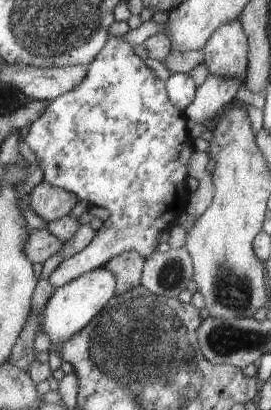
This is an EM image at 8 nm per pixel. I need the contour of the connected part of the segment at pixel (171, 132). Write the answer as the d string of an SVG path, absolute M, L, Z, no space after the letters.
M124 36L111 37L107 41L107 45L100 51L98 57L88 65L88 73L86 74L86 79L82 81L82 85L76 87L74 91L70 91L70 93L65 93L62 97L58 97L56 101L51 101L48 111L31 125L25 137L25 141L36 155L36 161L40 167L44 169L44 173L46 173L45 180L48 181L48 183L72 191L72 193L78 195L80 200L89 200L90 203L98 207L104 207L109 213L109 217L106 221L103 221L103 226L97 234L93 236L92 241L81 252L63 260L51 273L49 280L55 289L64 287L64 285L74 281L74 279L78 279L81 275L104 267L113 257L118 257L118 255L122 253L138 251L138 253L142 253L142 255L146 257L152 255L152 253L157 251L158 245L160 245L160 241L158 241L160 235L162 235L164 231L170 230L171 227L176 224L176 221L178 221L178 217L180 217L182 213L186 213L186 207L188 207L191 193L190 189L188 189L188 163L190 163L190 159L192 159L192 155L194 155L195 151L194 143L192 143L193 137L190 136L190 131L188 131L188 118L185 115L185 110L176 107L176 104L172 103L172 100L168 97L167 81L160 81L160 79L156 77L156 72L150 69L150 67L144 63L144 60L140 59L140 57L134 53L134 45L128 43L128 41L124 39Z

